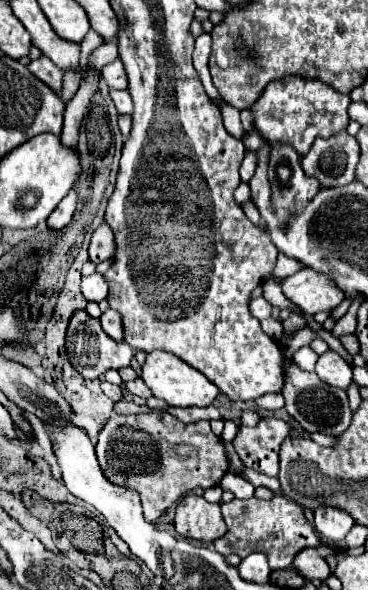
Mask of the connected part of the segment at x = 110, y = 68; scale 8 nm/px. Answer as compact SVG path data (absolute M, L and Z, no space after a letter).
M116 57L112 63L104 65L102 77L104 77L104 81L106 81L112 89L126 89L126 87L128 87L126 71L124 71L124 65L122 65L120 57Z

